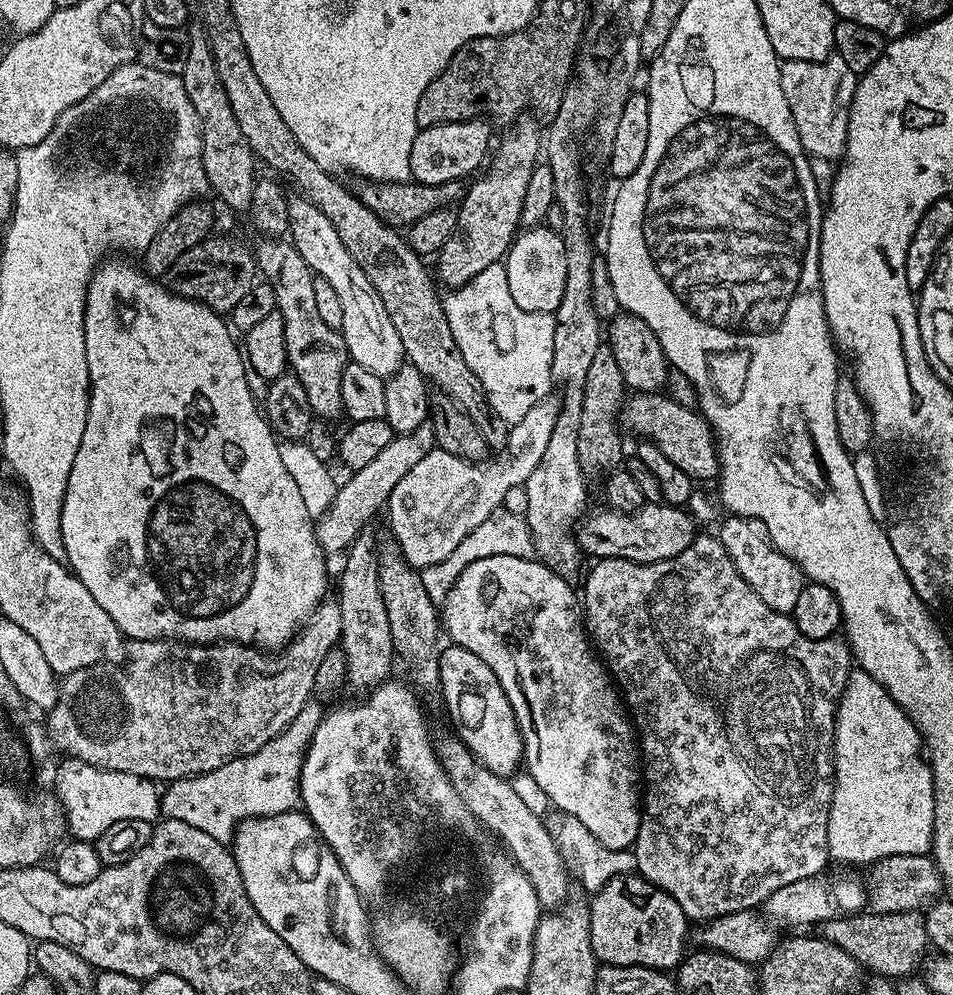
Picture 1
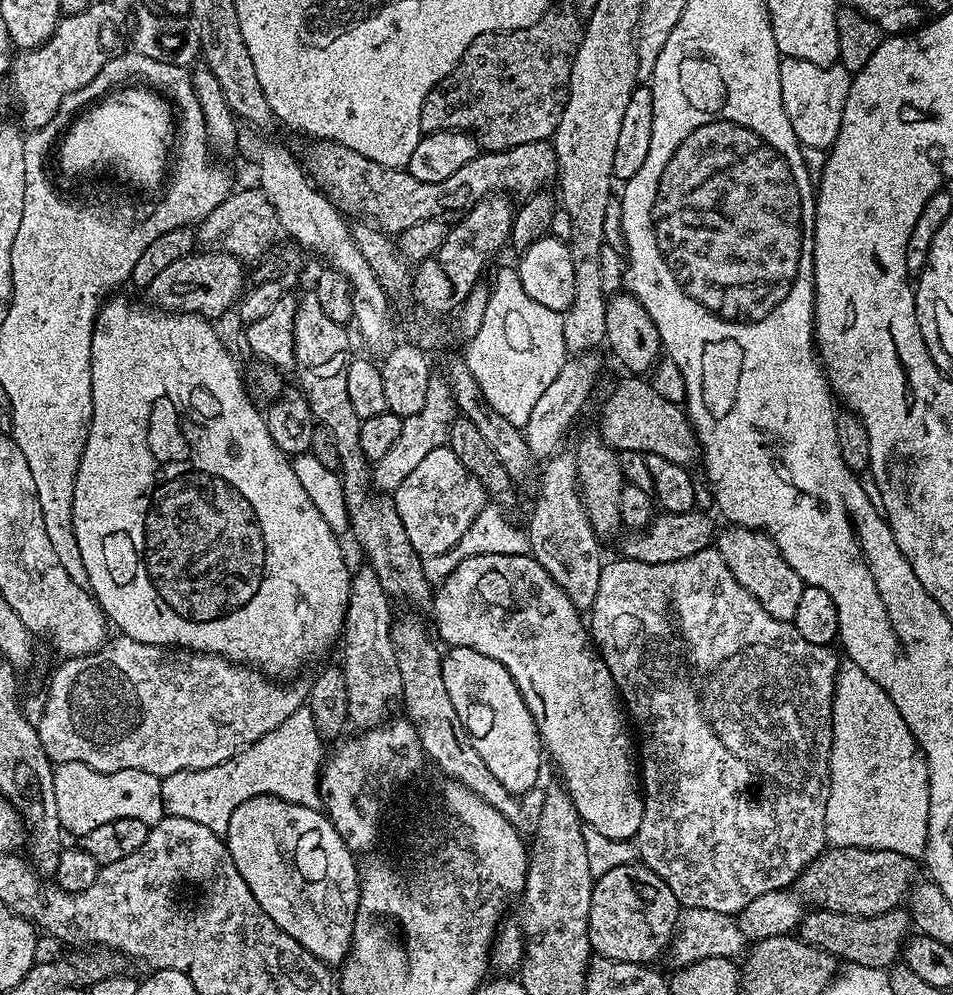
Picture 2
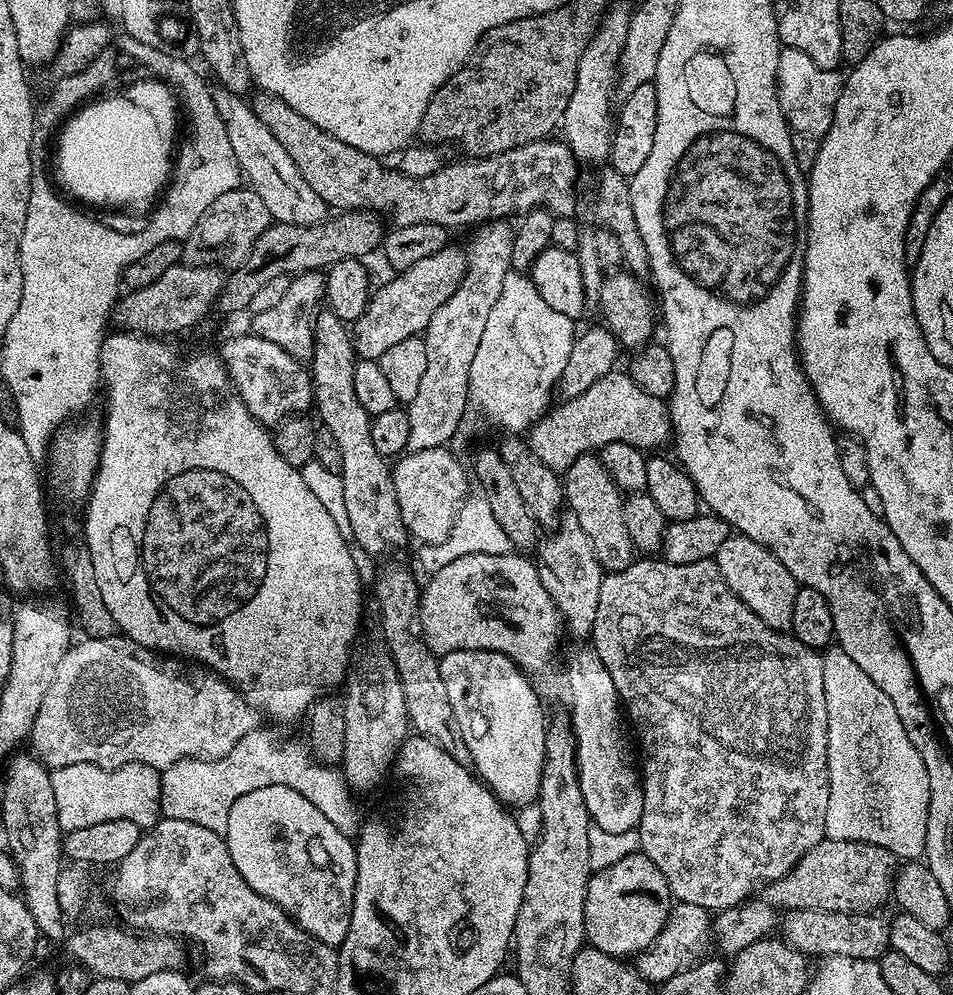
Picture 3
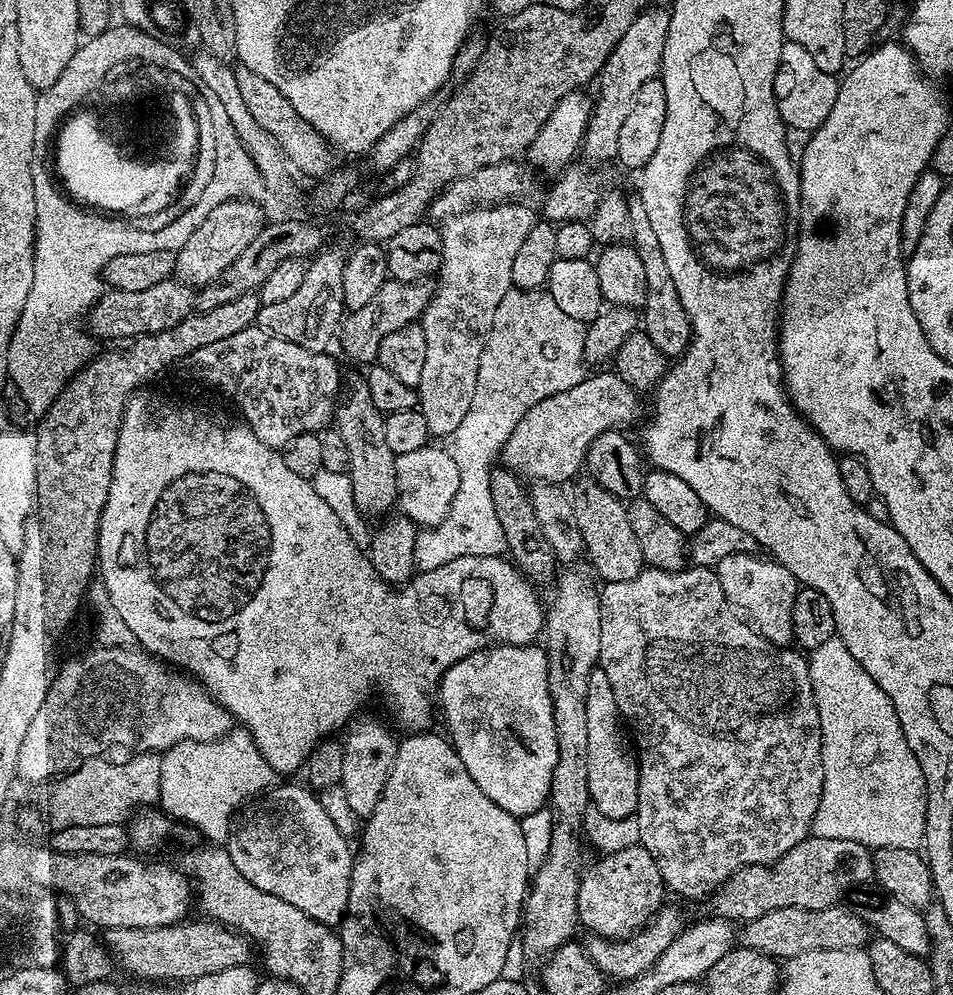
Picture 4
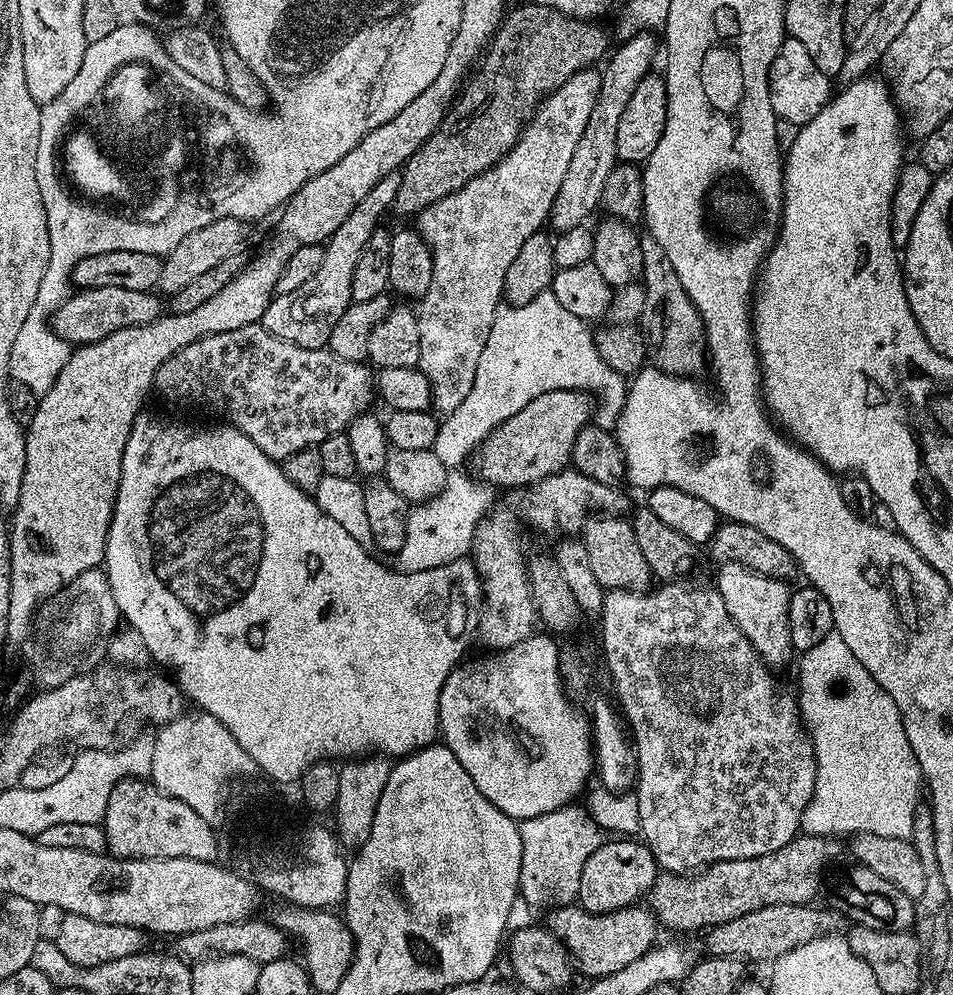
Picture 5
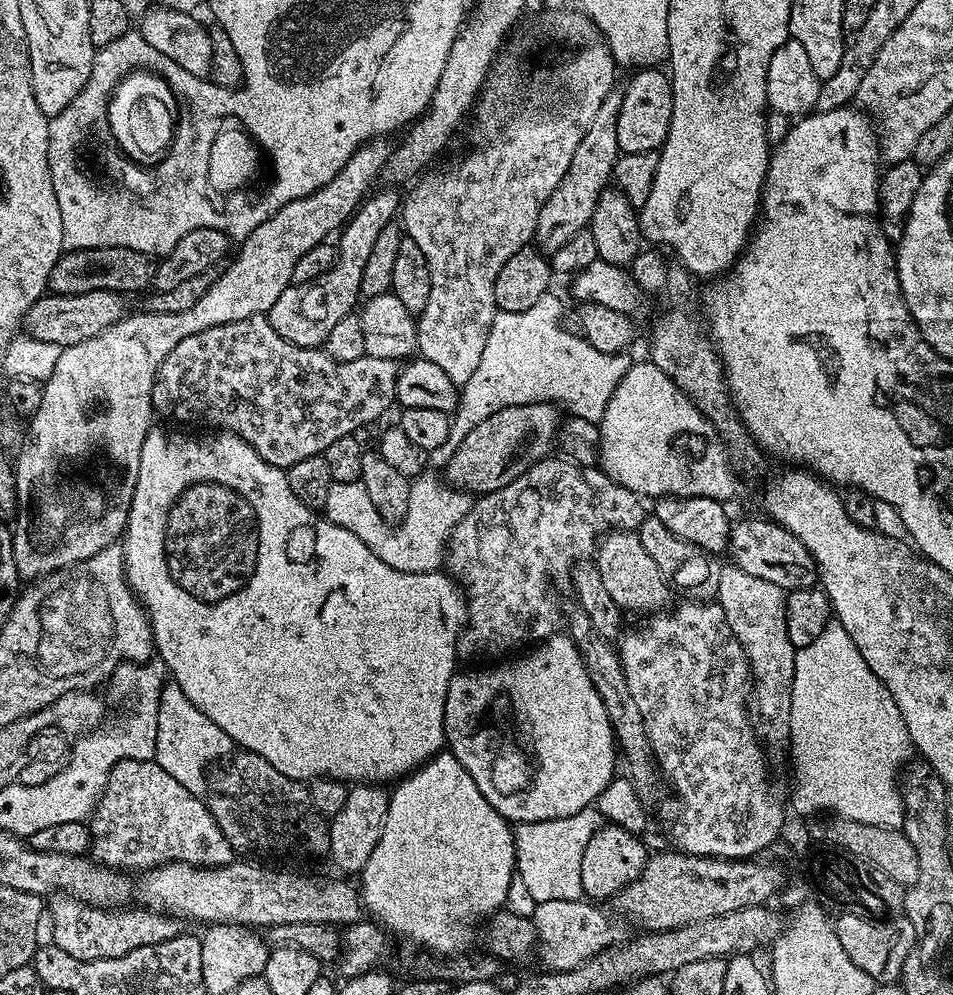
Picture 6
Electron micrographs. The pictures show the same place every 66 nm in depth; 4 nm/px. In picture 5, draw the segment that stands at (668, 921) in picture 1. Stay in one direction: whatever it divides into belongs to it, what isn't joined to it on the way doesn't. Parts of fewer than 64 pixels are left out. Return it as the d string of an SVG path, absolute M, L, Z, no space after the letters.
M636 838L605 839L604 843L598 846L598 850L594 850L590 858L586 858L586 866L582 866L579 907L594 914L631 908L647 897L657 875L658 865L647 844Z

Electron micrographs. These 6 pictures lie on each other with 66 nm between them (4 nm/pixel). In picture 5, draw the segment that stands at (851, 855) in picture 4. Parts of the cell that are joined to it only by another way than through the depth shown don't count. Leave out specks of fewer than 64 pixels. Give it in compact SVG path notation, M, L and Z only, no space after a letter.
M796 835L782 850L774 850L770 854L762 854L758 858L738 858L723 860L717 864L709 864L707 868L695 874L677 874L664 872L657 875L654 886L646 897L647 907L661 925L673 928L673 933L700 932L718 926L722 922L730 922L734 918L742 918L742 914L750 914L750 910L762 910L762 906L775 904L807 904L820 892L820 883L824 880L824 871L831 860L840 856L841 841L827 836Z

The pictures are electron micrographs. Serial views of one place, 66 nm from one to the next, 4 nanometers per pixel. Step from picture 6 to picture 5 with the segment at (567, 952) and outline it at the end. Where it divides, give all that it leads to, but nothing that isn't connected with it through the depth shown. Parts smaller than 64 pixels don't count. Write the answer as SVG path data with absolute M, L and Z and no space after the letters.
M560 906L553 912L556 913L552 916L550 931L564 943L568 955L572 957L579 971L581 968L588 975L588 978L612 975L617 973L618 970L630 966L630 962L638 962L638 958L642 958L642 954L649 952L658 940L658 937L656 937L658 921L651 911L644 906L633 906L623 908L618 912L603 912L602 914L587 912L585 908L579 906Z

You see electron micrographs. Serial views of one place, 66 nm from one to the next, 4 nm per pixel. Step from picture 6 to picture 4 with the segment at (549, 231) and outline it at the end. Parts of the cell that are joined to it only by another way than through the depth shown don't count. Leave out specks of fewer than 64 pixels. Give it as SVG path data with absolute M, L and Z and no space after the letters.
M649 6L630 22L626 34L614 46L600 68L598 85L600 93L594 96L592 115L588 118L588 128L584 132L582 156L596 164L616 160L618 150L618 133L622 131L624 119L628 117L630 106L642 86L642 82L655 80L660 76L662 54L666 50L666 38L670 34L671 11L667 7Z

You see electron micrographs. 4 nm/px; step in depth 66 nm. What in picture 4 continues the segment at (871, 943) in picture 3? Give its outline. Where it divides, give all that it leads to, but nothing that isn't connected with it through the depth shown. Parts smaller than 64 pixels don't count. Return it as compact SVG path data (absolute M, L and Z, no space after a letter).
M837 906L826 910L770 910L770 914L762 914L762 918L754 918L743 925L738 936L739 943L745 948L753 948L764 952L780 962L787 962L798 954L806 954L810 950L850 950L851 948L864 948L870 940L868 924L858 914L852 912L851 907Z

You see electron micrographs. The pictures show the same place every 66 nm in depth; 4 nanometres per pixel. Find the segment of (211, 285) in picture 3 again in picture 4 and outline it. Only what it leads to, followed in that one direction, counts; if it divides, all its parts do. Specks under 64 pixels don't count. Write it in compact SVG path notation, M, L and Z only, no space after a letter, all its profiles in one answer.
M175 278L158 282L158 286L150 286L150 290L113 288L105 291L103 296L96 299L96 305L88 309L86 328L97 341L131 342L137 336L153 336L162 330L178 326L178 322L192 315L195 306L196 292L192 285L184 284Z

